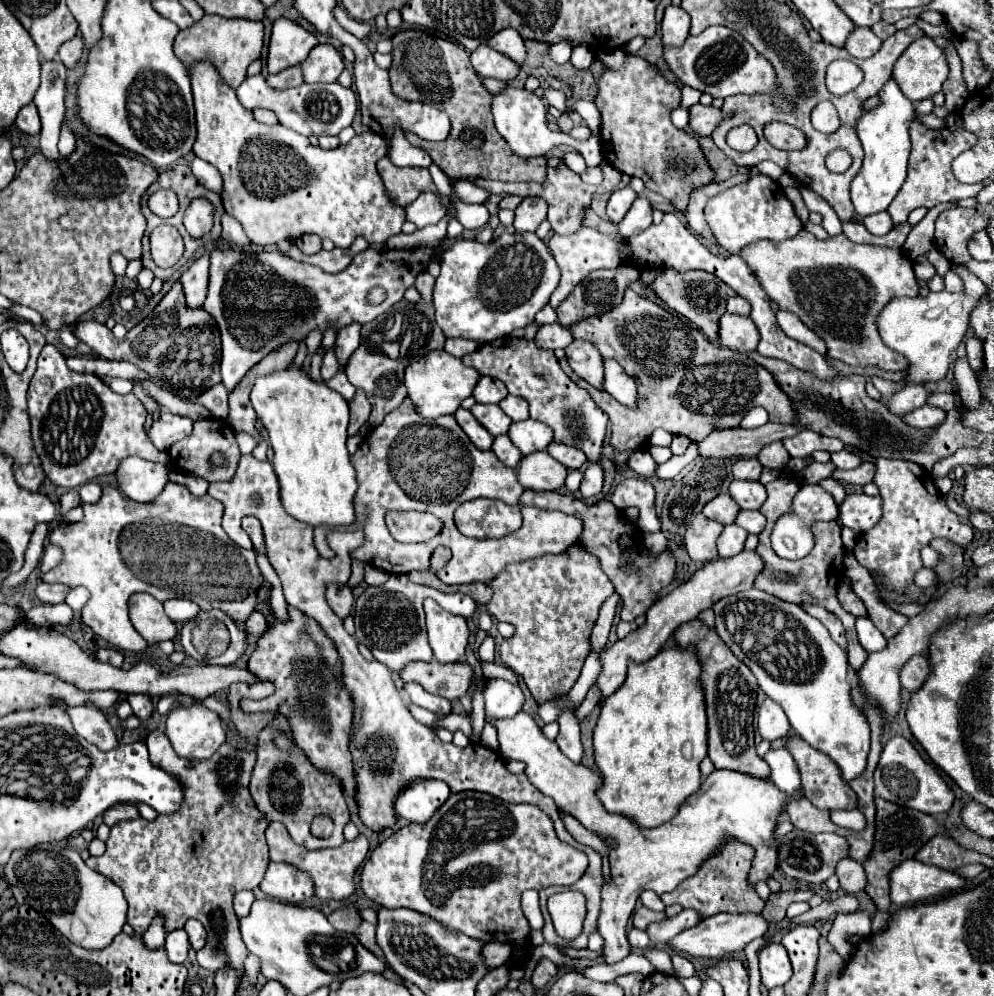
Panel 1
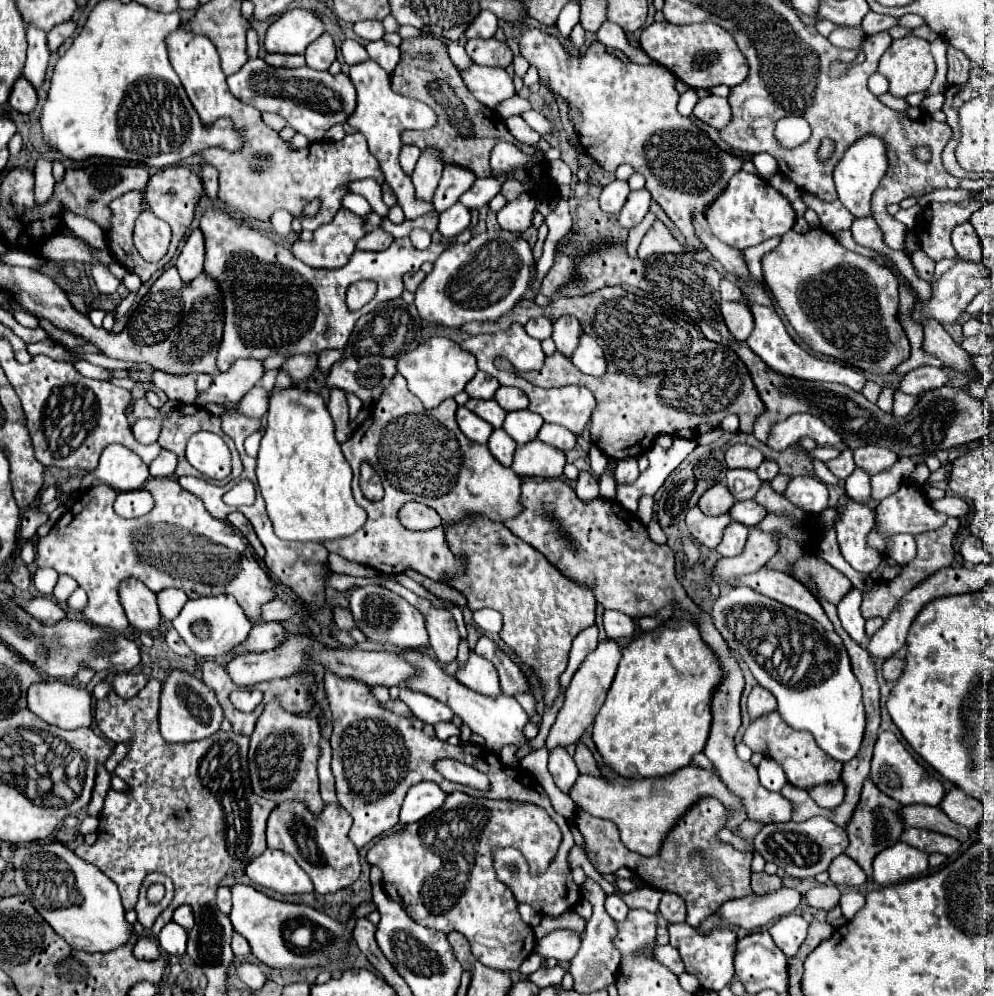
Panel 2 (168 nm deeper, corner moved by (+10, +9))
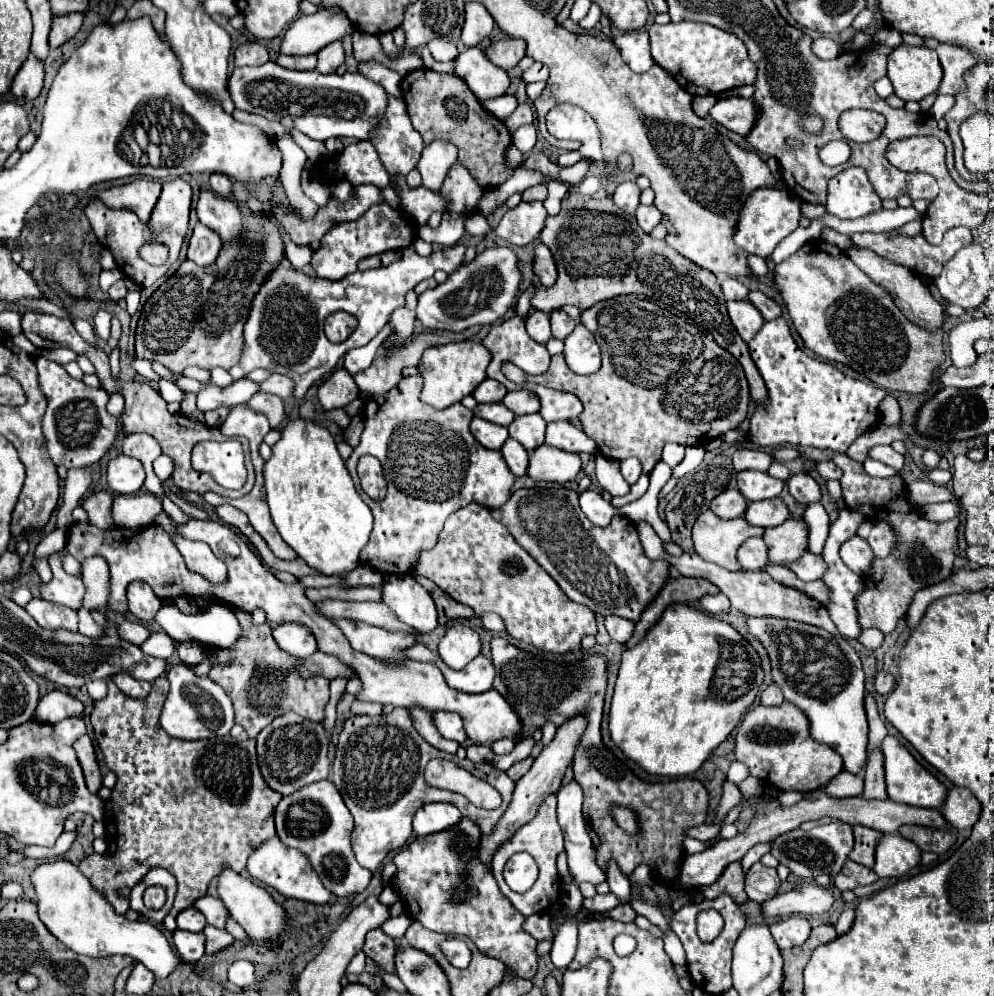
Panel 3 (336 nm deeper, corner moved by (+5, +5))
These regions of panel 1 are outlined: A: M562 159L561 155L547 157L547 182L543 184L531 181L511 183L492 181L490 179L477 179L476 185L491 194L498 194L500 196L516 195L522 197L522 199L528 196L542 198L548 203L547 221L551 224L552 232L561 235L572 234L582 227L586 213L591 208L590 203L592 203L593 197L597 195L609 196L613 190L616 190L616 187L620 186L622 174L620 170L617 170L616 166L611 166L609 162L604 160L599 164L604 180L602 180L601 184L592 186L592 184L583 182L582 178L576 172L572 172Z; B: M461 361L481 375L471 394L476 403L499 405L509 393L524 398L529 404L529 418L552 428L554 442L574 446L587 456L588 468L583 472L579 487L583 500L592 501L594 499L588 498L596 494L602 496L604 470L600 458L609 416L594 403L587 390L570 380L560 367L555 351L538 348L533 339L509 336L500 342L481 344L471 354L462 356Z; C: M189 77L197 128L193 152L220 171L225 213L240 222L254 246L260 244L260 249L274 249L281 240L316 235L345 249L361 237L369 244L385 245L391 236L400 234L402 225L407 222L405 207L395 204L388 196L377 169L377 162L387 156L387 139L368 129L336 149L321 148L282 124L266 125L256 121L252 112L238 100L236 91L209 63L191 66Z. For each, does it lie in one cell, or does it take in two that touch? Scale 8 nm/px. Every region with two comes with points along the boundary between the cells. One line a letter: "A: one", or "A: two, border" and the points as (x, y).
A: one
B: two, border (481, 375), (499, 379), (508, 393)
C: one

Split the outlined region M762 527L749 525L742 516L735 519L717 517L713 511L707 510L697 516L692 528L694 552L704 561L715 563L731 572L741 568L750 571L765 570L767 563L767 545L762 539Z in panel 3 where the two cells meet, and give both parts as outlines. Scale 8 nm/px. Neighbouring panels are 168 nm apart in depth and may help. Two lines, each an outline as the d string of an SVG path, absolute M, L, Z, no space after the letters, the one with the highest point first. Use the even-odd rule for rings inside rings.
M707 508L692 528L694 552L704 561L735 572L742 568L736 559L737 548L749 537L762 537L763 533L762 527L749 525L742 516L726 520Z
M749 537L737 548L736 559L743 569L762 571L767 567L767 550L762 537Z

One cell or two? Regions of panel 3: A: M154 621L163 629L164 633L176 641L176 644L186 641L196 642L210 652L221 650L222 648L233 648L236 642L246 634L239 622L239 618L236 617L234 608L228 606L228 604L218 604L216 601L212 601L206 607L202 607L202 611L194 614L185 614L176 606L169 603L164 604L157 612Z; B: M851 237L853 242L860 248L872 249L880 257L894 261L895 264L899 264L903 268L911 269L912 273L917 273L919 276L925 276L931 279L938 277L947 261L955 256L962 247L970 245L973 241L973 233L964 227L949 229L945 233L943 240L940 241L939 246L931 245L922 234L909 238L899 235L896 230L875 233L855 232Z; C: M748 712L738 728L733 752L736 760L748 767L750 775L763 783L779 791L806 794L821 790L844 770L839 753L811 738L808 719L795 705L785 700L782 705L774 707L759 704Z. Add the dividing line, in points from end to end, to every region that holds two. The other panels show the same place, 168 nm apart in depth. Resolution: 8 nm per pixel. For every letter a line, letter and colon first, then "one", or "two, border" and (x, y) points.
A: one
B: one
C: one

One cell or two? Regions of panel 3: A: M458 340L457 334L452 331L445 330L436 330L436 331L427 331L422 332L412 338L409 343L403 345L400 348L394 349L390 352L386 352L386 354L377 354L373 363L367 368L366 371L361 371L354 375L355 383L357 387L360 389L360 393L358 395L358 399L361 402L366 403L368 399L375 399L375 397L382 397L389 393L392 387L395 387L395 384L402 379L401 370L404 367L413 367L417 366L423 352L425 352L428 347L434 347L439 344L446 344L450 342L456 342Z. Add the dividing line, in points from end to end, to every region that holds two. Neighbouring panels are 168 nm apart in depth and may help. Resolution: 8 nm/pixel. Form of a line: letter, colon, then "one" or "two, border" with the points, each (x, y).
A: one

